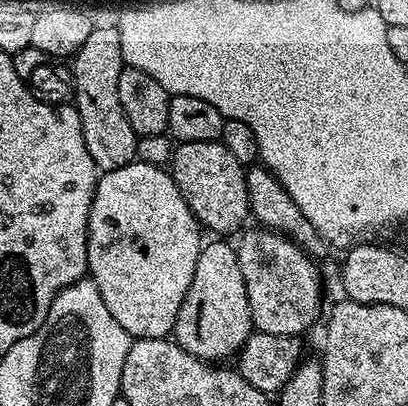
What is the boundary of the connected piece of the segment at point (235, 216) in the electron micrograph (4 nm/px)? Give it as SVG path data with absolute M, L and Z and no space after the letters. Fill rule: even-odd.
M219 141L179 142L172 150L170 172L182 199L186 199L190 211L207 232L209 229L212 235L232 235L228 233L239 234L245 228L244 220L249 220L250 217L244 178L246 169Z

